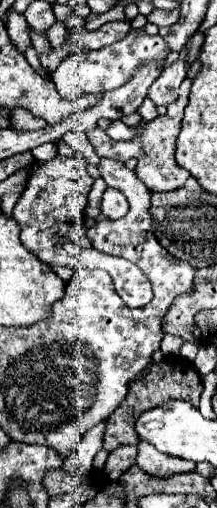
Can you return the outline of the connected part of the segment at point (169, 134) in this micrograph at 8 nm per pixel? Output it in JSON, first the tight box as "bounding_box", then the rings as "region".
{"bounding_box":[87,77,193,193],"region":[[[185,77],[183,83],[181,83],[181,89],[179,89],[179,97],[177,101],[173,101],[169,107],[167,107],[167,113],[165,115],[159,115],[155,121],[147,123],[143,135],[135,137],[133,141],[113,141],[101,127],[95,127],[91,129],[87,135],[89,135],[89,141],[93,143],[95,151],[99,157],[109,157],[109,159],[117,159],[117,161],[127,161],[131,157],[135,157],[139,163],[135,167],[135,173],[137,177],[145,183],[145,187],[151,191],[151,193],[163,193],[163,191],[175,191],[179,187],[185,185],[185,181],[189,179],[189,171],[179,167],[175,163],[175,139],[179,135],[179,127],[181,127],[181,119],[183,119],[183,109],[187,105],[187,97],[189,97],[189,87],[191,87],[193,79]]]}

